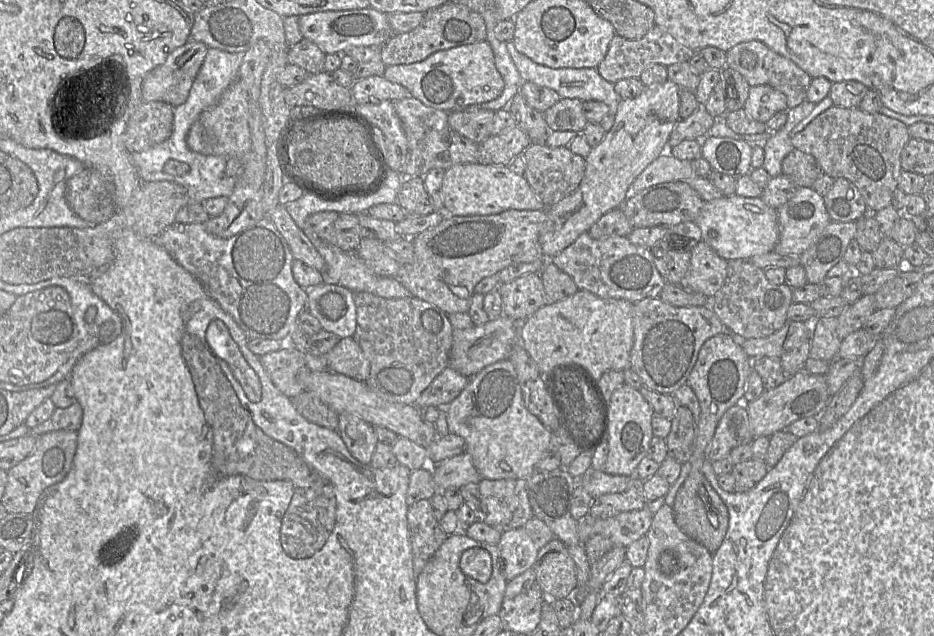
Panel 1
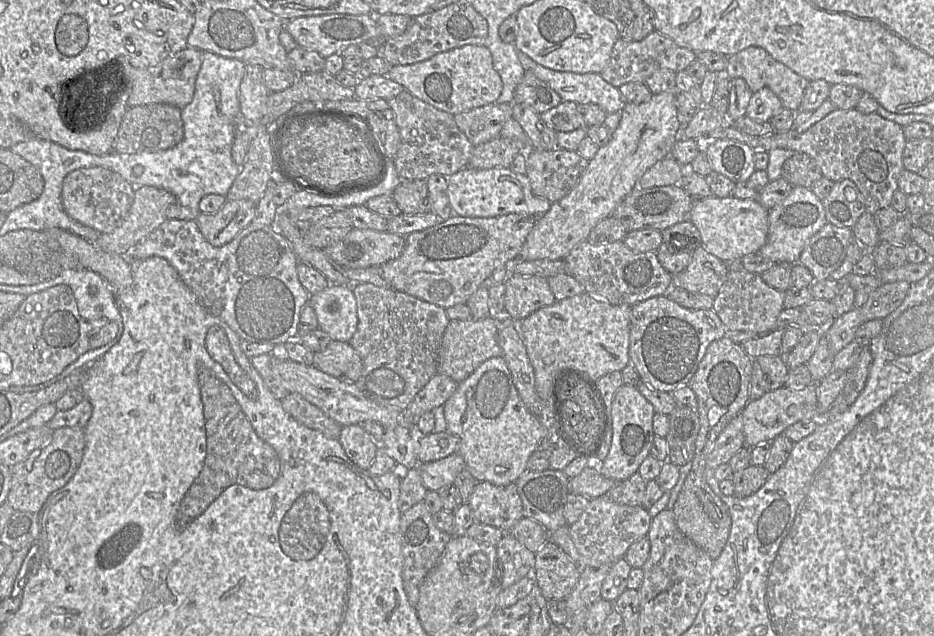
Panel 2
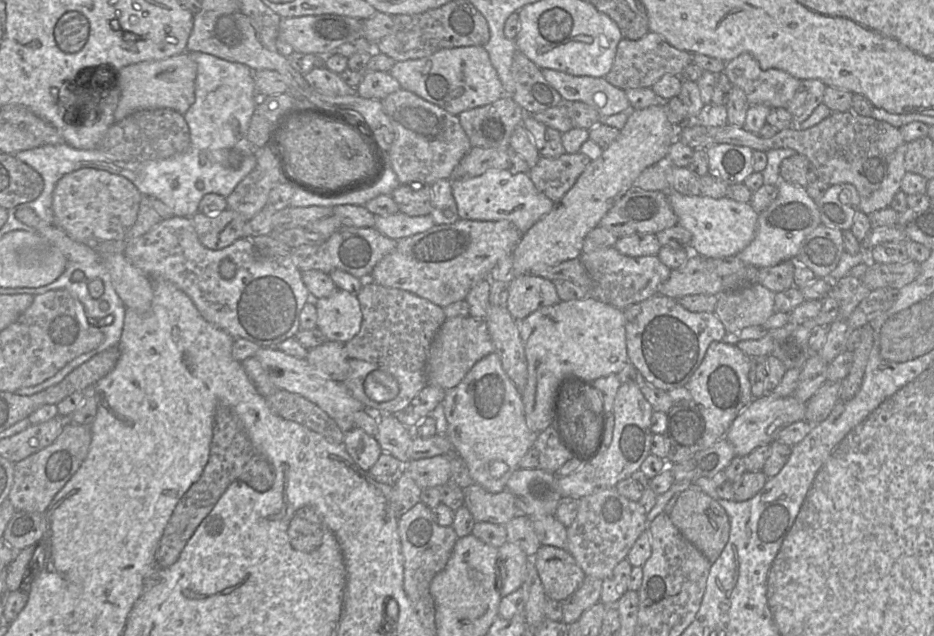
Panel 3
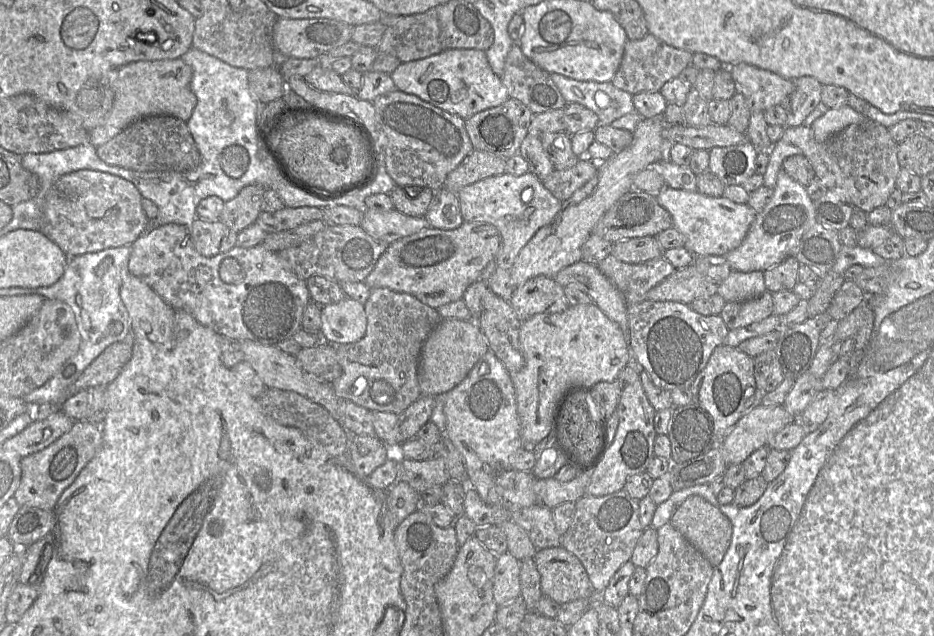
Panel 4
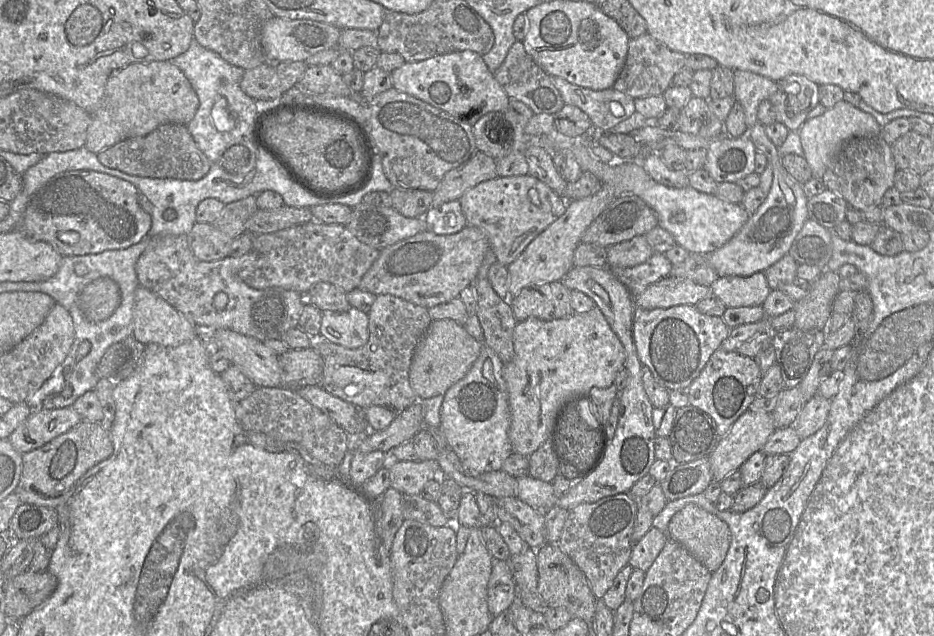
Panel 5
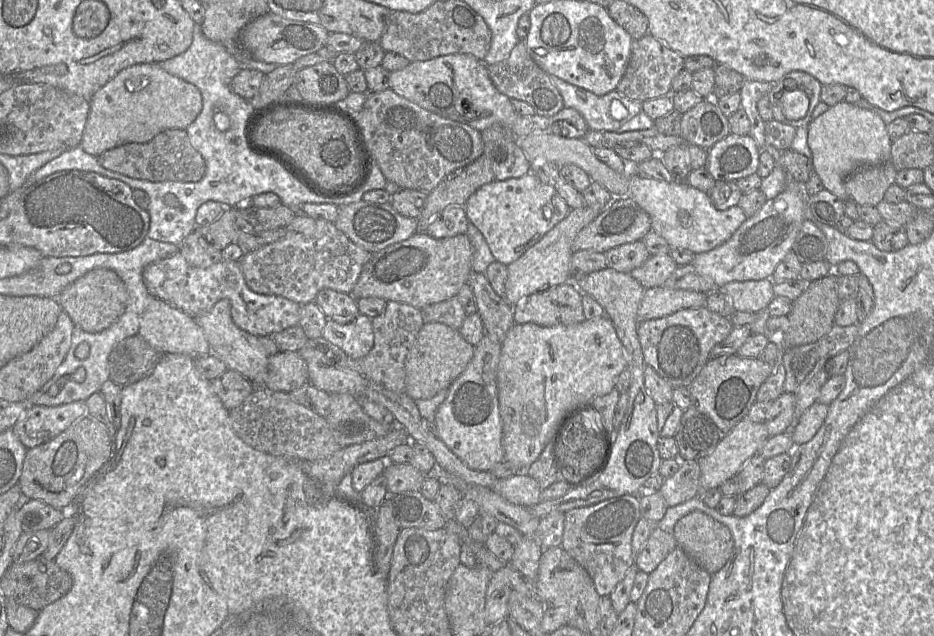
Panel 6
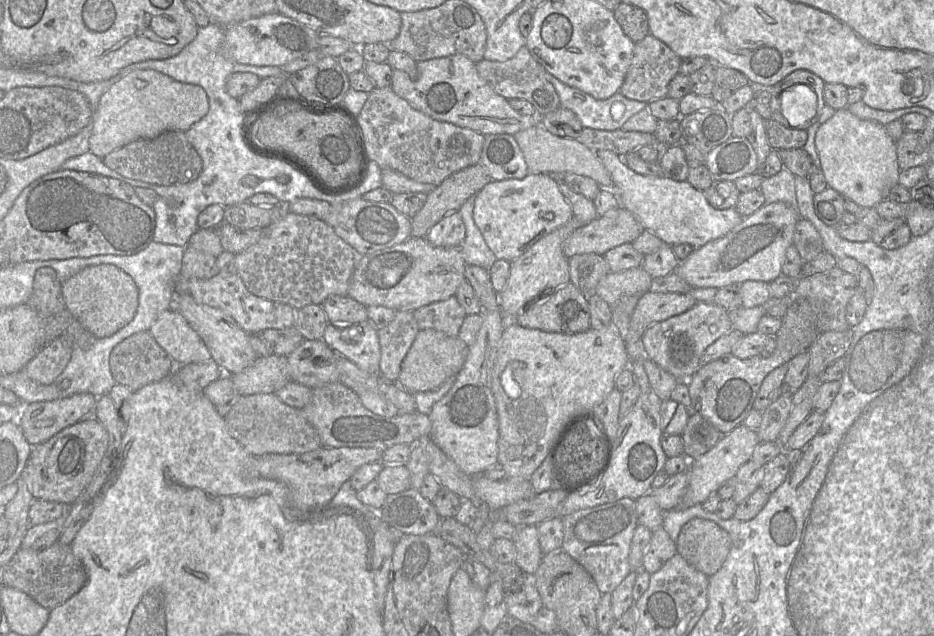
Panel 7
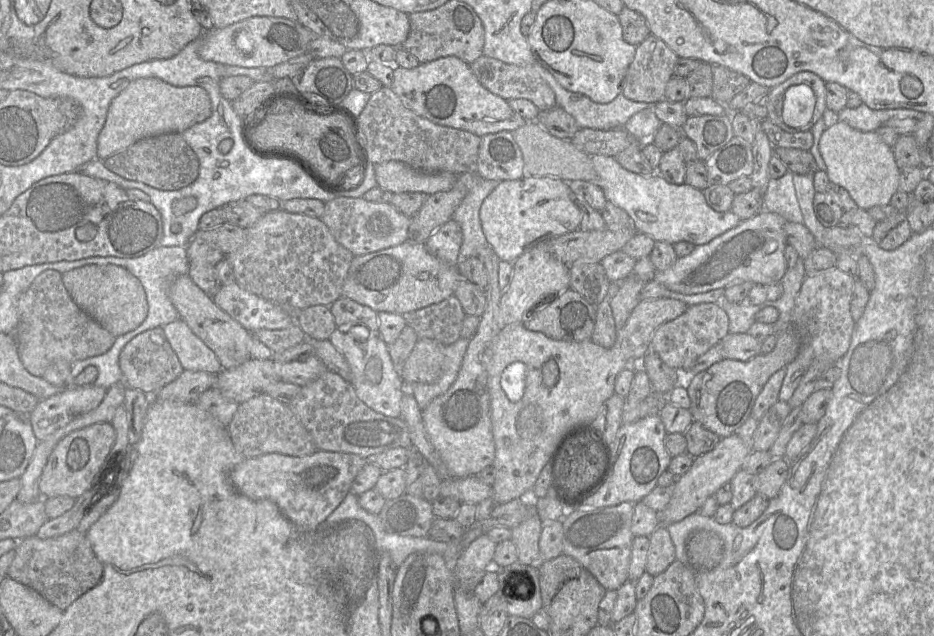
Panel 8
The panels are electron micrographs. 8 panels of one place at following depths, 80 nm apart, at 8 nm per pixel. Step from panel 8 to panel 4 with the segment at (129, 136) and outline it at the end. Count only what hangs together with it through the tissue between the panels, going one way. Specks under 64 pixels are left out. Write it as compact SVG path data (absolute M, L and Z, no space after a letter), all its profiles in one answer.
M181 58L136 61L118 68L109 78L109 86L114 91L113 106L105 120L89 134L88 142L95 148L107 143L135 121L152 116L173 116L187 122L197 104L196 95L191 89L192 69Z

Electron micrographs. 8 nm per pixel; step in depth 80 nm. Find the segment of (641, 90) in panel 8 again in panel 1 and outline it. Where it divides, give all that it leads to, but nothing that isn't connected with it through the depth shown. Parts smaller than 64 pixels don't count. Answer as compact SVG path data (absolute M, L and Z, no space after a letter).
M655 24L644 37L638 40L629 40L616 34L609 44L605 58L596 69L605 80L615 84L622 79L639 78L650 65L662 64L668 67L689 61L695 53L696 50L679 43L671 34Z

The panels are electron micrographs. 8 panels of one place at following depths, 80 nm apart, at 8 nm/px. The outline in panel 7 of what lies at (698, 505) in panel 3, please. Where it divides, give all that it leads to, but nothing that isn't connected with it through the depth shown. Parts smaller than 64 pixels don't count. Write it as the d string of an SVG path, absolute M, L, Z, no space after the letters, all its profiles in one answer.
M698 517L682 526L675 542L677 553L708 577L722 567L731 548L726 530L711 520Z

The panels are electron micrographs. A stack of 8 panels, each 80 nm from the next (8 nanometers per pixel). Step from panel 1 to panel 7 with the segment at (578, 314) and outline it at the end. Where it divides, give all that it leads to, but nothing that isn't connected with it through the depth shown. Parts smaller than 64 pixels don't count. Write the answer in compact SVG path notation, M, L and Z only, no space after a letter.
M508 321L504 327L498 344L498 349L492 369L491 381L491 391L495 399L498 418L497 462L500 463L505 470L506 478L504 479L530 480L533 472L541 465L543 460L553 452L554 444L561 432L571 424L584 419L592 418L593 409L599 405L615 388L615 379L624 368L629 368L629 356L624 341L613 322L611 322L609 326L603 329L589 328L587 331L581 333L564 334L524 328L515 321Z

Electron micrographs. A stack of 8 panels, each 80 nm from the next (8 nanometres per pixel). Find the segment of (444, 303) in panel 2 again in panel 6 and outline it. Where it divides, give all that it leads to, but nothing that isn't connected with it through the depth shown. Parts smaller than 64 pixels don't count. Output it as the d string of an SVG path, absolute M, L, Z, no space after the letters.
M418 231L404 241L372 253L349 294L355 299L377 297L422 309L457 297L472 272L472 256L473 248L466 234L437 239Z

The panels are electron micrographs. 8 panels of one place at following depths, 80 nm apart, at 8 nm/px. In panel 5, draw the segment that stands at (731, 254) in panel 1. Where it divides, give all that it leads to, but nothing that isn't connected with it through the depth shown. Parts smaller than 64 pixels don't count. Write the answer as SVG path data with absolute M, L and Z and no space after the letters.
M650 180L640 191L632 194L639 196L657 214L658 226L667 230L675 239L677 245L686 249L690 254L710 254L725 245L748 221L750 215L741 204L732 204L719 199L714 194L699 192L690 185L684 188L670 188Z

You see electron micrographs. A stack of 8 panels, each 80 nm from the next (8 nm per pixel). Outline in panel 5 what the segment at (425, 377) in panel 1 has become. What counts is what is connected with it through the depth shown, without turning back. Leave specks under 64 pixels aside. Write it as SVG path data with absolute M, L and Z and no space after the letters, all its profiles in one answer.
M391 294L377 295L373 305L371 306L371 309L367 314L369 318L369 323L368 323L369 338L367 343L359 348L355 348L355 349L346 348L340 344L336 344L328 341L324 337L320 337L320 335L318 337L312 337L314 338L314 342L311 345L311 347L313 347L323 359L323 380L322 380L321 386L330 394L344 401L352 403L358 409L365 409L369 406L378 405L378 406L388 407L394 410L395 412L400 412L404 410L406 407L408 407L409 405L411 405L412 403L414 403L415 401L418 401L417 396L410 385L409 370L410 370L410 365L412 362L412 357L413 357L415 348L418 342L420 341L421 337L425 333L426 329L432 322L432 319L428 313L427 308L414 304L412 302L409 302L407 300L404 300L402 298L399 298Z

